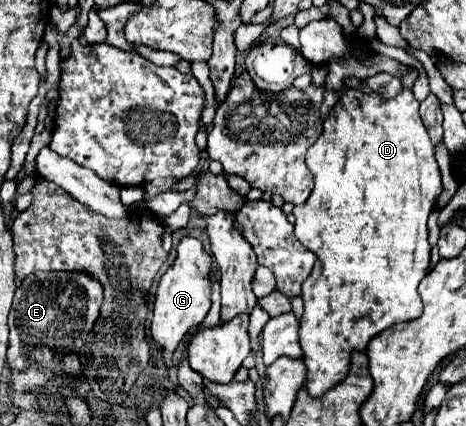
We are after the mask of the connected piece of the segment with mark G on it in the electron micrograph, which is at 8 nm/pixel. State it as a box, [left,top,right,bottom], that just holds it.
[151,235,213,365]

